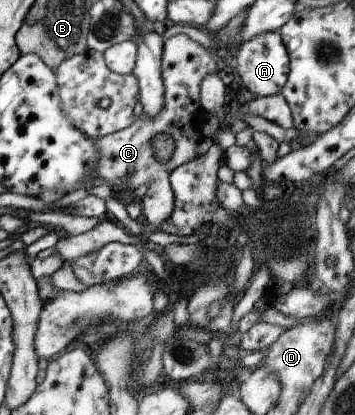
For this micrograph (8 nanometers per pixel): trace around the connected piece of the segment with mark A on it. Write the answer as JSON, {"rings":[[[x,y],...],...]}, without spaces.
{"rings":[[[269,32],[249,40],[239,48],[236,57],[237,72],[253,95],[271,97],[283,91],[290,72],[290,59],[279,32]]]}

